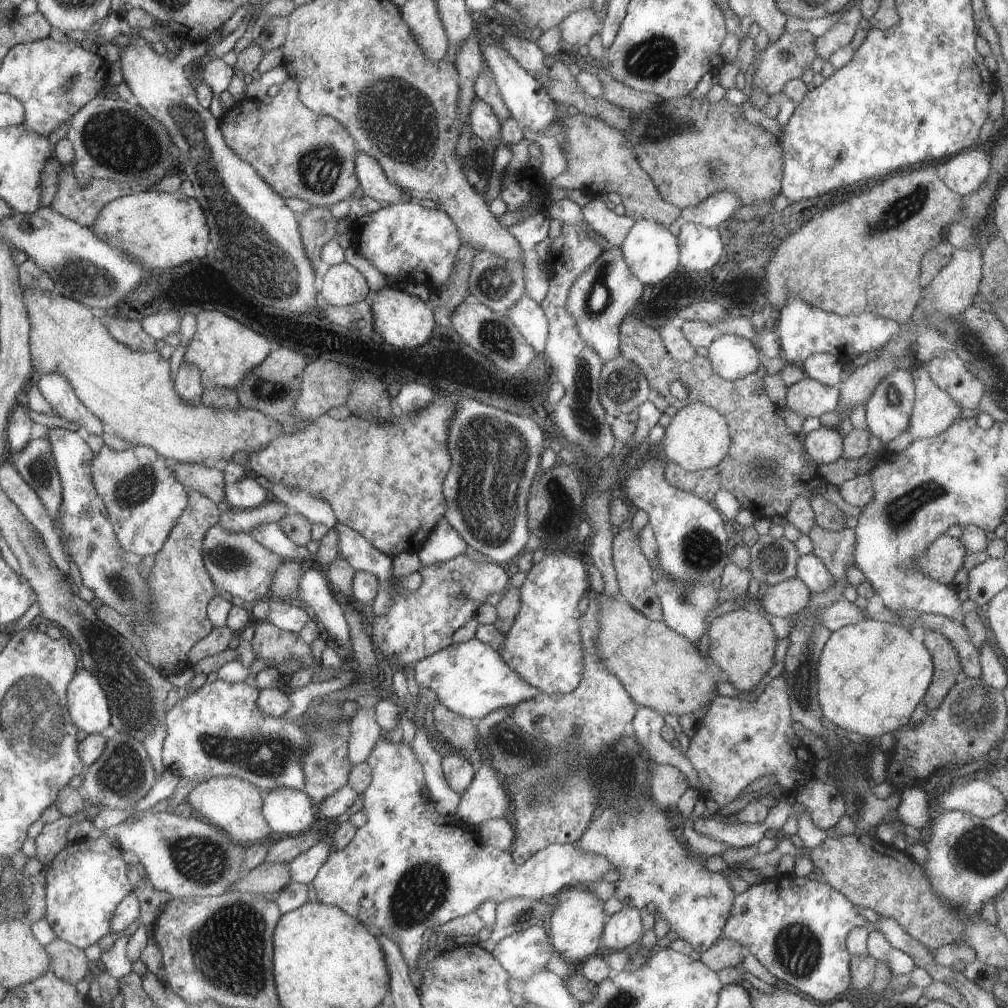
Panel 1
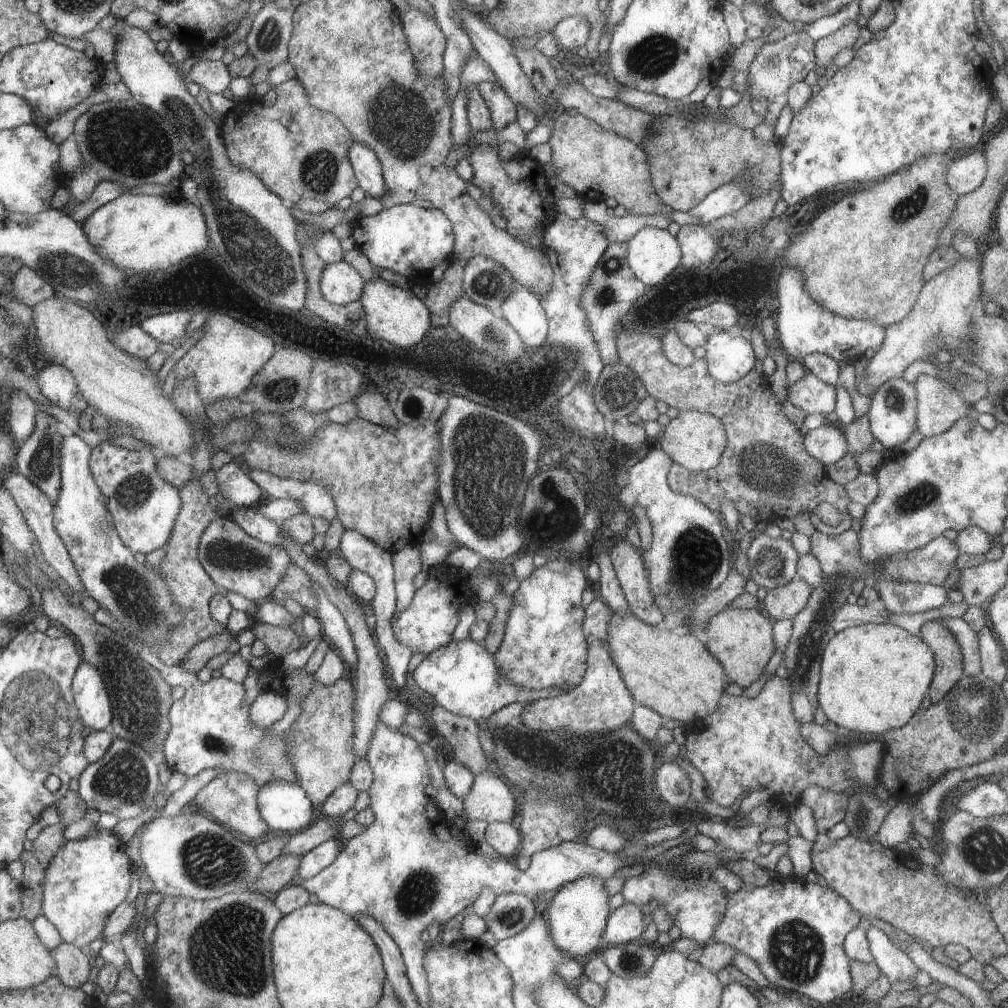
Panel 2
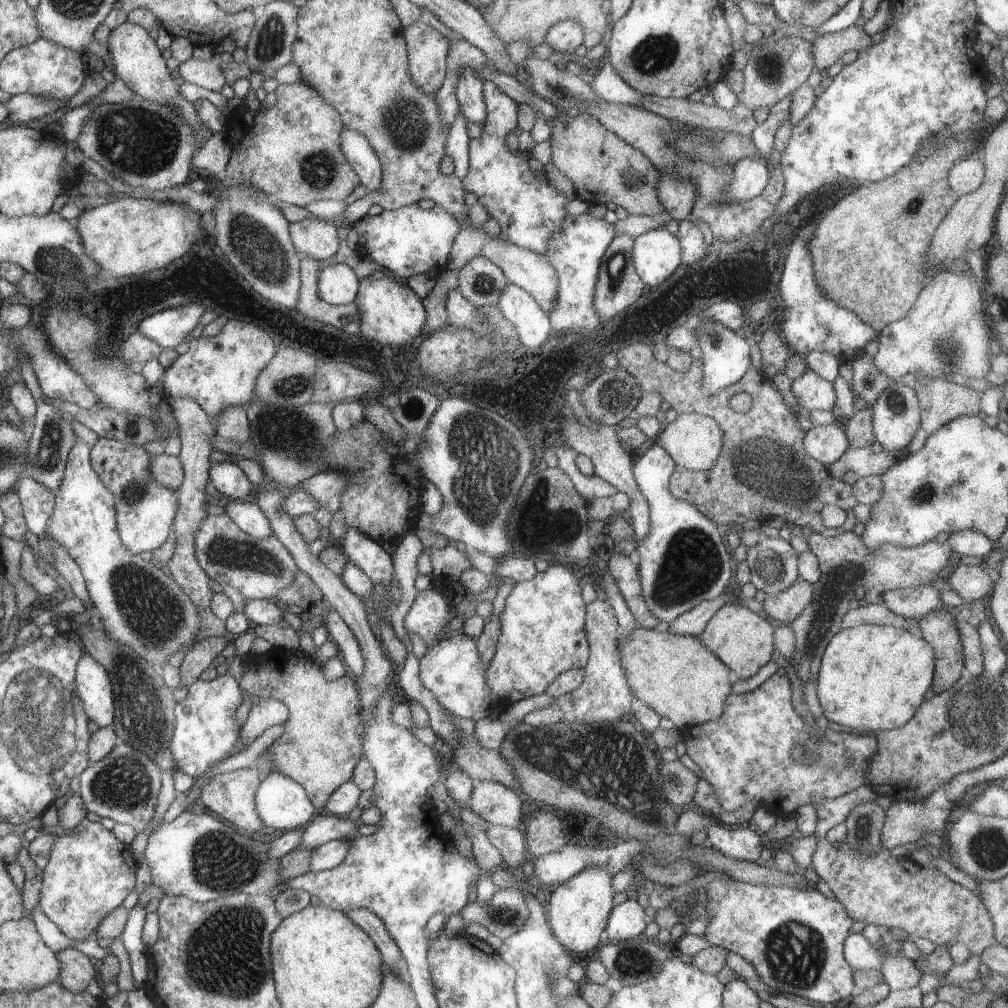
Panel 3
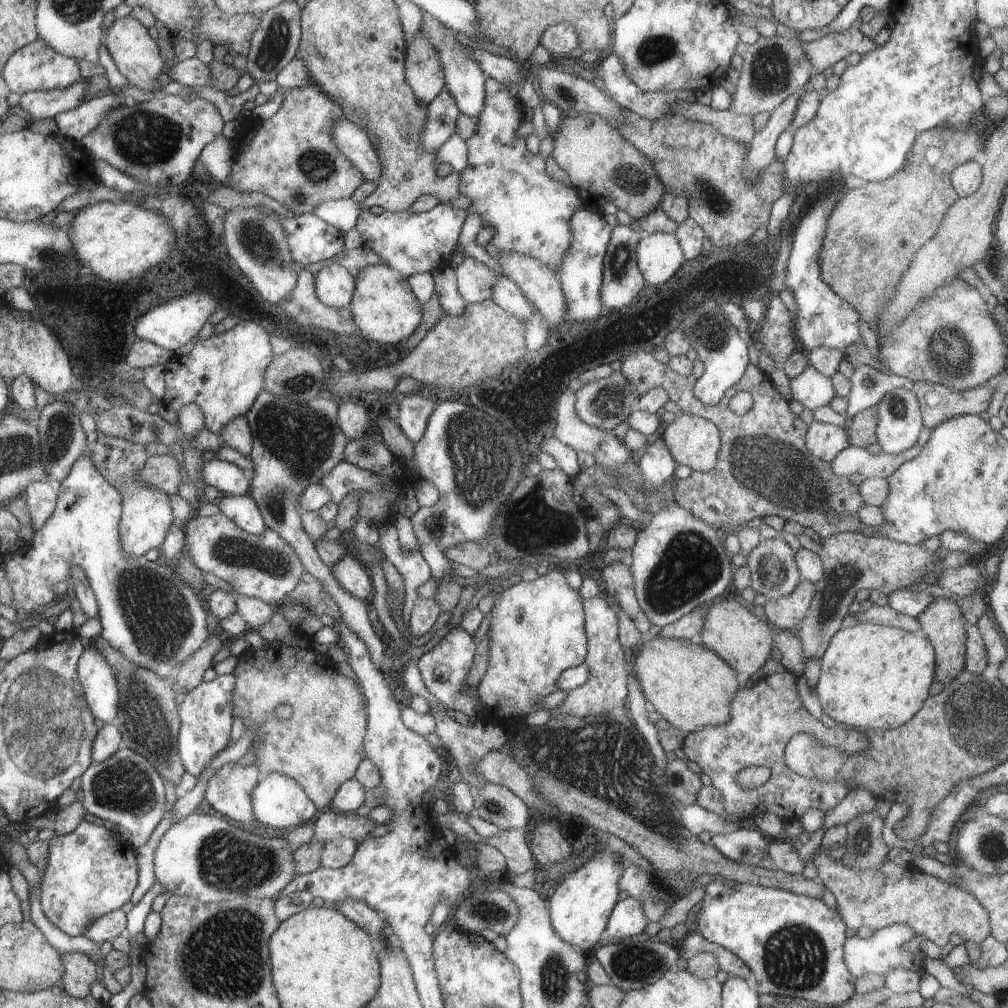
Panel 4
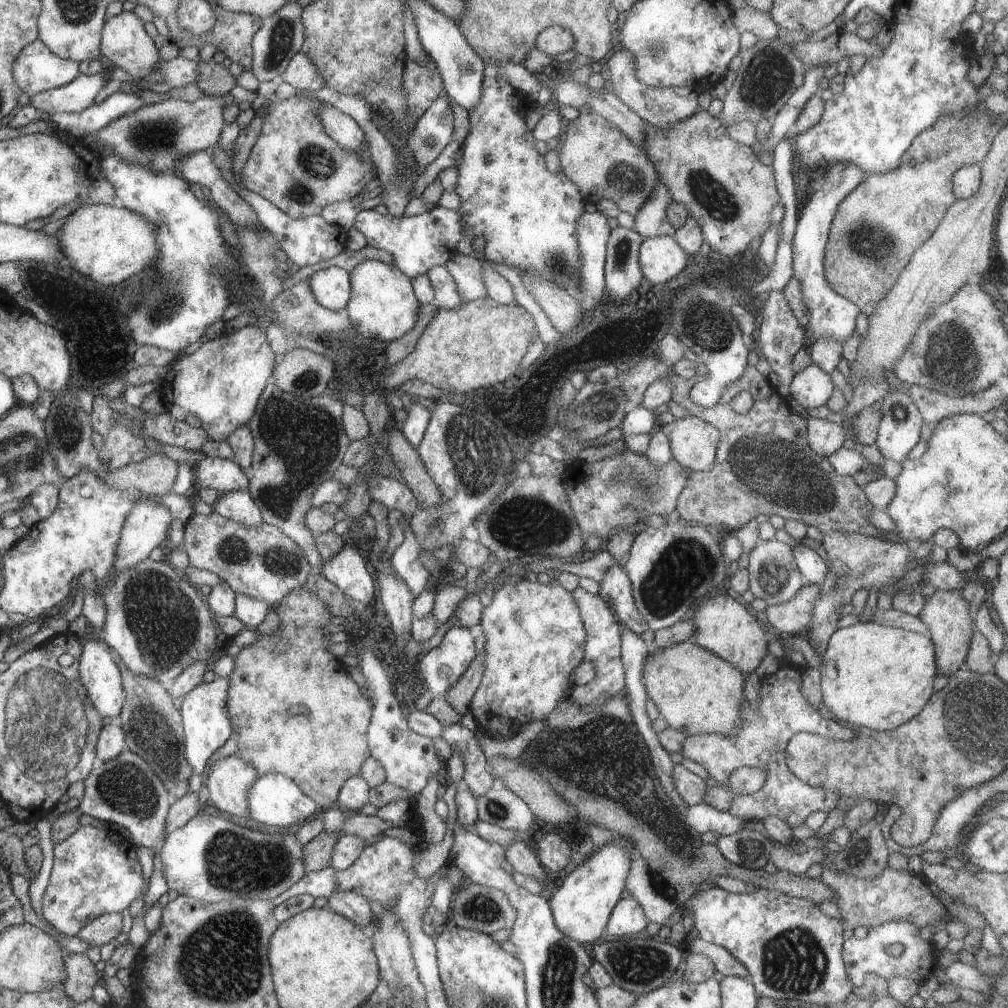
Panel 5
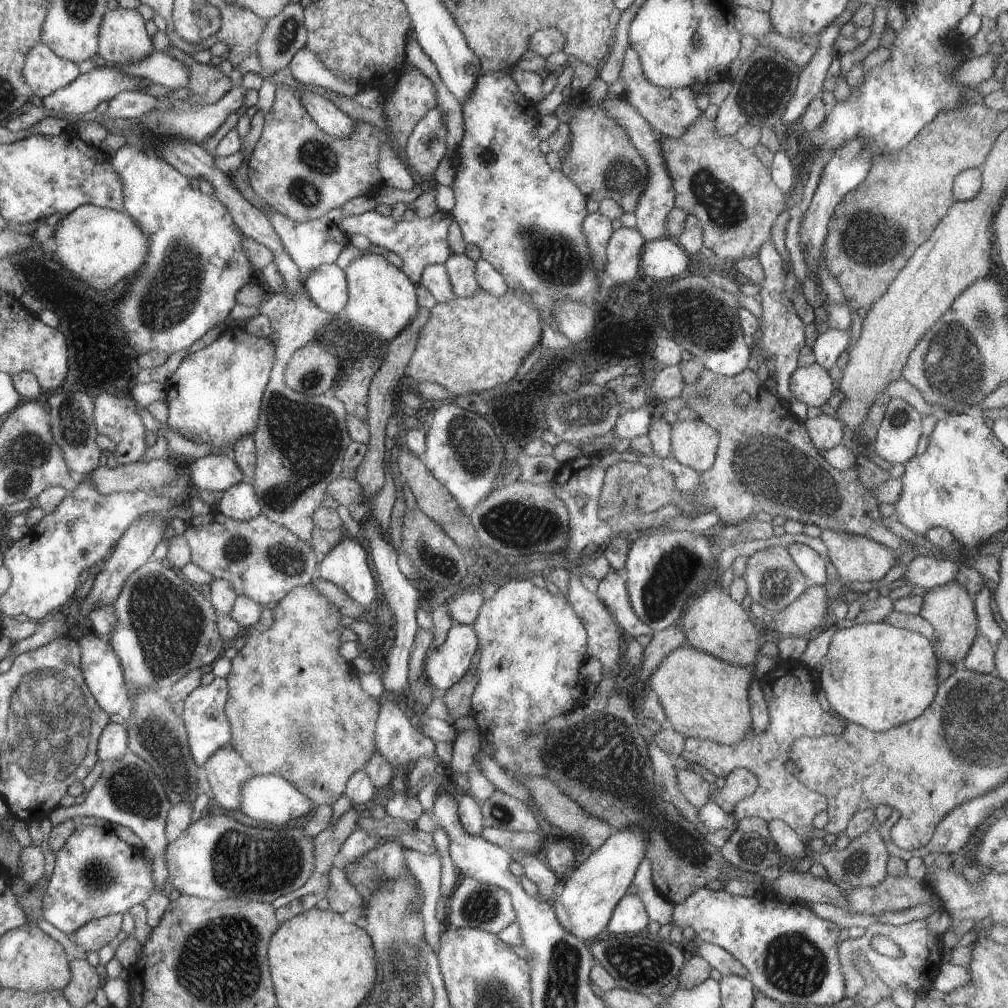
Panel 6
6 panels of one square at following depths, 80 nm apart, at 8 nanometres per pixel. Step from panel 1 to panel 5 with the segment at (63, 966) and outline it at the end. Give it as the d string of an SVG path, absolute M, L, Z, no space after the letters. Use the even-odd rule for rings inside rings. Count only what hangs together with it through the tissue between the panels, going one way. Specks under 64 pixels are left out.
M68 953L66 967L67 979L62 985L62 989L67 996L76 1003L92 999L94 986L102 983L103 980L96 970L96 964L84 954Z

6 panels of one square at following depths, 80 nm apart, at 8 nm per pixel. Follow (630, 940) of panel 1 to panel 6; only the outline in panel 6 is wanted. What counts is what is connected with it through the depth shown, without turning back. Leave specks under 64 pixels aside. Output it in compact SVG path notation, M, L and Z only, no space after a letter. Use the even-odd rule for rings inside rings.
M628 894L614 908L607 930L610 936L639 935L642 930L647 928L649 923L650 920L640 896Z

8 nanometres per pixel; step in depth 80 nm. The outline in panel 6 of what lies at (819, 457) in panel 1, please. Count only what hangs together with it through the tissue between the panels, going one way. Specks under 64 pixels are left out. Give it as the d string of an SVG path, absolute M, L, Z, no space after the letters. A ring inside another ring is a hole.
M822 414L818 417L808 417L803 424L812 444L818 451L832 450L844 442L843 424L837 418Z

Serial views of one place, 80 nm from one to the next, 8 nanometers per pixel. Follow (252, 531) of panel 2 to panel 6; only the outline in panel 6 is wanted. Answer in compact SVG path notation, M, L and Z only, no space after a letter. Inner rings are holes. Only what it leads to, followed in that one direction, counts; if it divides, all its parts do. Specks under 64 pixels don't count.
M247 481L222 493L216 508L224 516L238 521L252 520L261 514L256 490Z

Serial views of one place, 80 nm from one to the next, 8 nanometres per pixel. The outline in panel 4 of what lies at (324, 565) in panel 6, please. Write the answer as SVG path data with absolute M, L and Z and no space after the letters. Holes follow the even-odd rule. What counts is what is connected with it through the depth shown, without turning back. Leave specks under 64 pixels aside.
M345 554L338 566L330 566L338 584L360 600L371 599L374 594L371 576L353 554Z

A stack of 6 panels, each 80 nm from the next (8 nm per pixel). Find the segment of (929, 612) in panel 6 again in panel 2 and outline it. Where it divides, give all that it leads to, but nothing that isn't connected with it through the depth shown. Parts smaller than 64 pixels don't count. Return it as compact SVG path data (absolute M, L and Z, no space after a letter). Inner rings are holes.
M926 622L922 626L922 640L932 650L935 672L927 697L938 704L963 678L963 656L952 632L938 622Z

